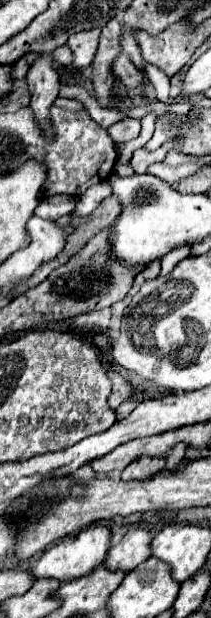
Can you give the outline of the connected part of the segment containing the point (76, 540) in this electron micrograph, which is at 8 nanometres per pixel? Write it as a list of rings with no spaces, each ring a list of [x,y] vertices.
[[[103,525],[85,527],[79,531],[79,535],[67,535],[65,539],[61,539],[61,543],[55,543],[53,547],[49,547],[43,553],[43,557],[33,565],[31,571],[35,577],[53,577],[59,581],[83,577],[105,561],[107,551],[109,551],[109,543],[111,543],[111,529],[107,529]]]

